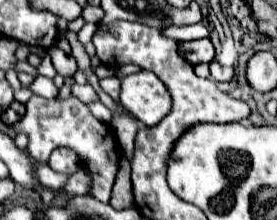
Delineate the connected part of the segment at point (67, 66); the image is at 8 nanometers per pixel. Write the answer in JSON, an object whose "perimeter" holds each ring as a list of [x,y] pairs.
{"perimeter":[[[52,46],[52,48],[50,48],[50,58],[52,58],[52,64],[54,64],[54,68],[56,68],[56,72],[58,72],[60,76],[70,78],[70,76],[76,74],[78,68],[76,68],[74,56],[64,54],[58,46]]]}

